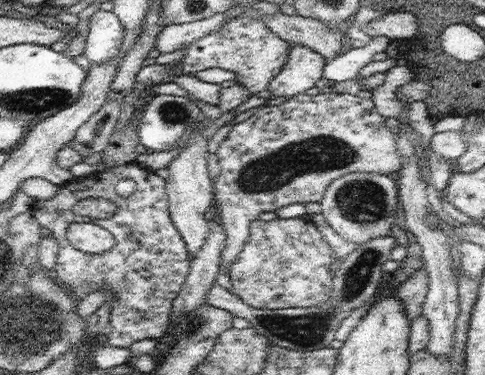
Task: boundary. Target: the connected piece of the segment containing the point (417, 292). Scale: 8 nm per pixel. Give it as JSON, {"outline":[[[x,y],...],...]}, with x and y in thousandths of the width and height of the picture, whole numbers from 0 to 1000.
{"outline":[[[874,709],[856,720],[843,744],[821,763],[819,787],[835,811],[835,829],[845,859],[868,840],[882,771],[885,736]]]}

